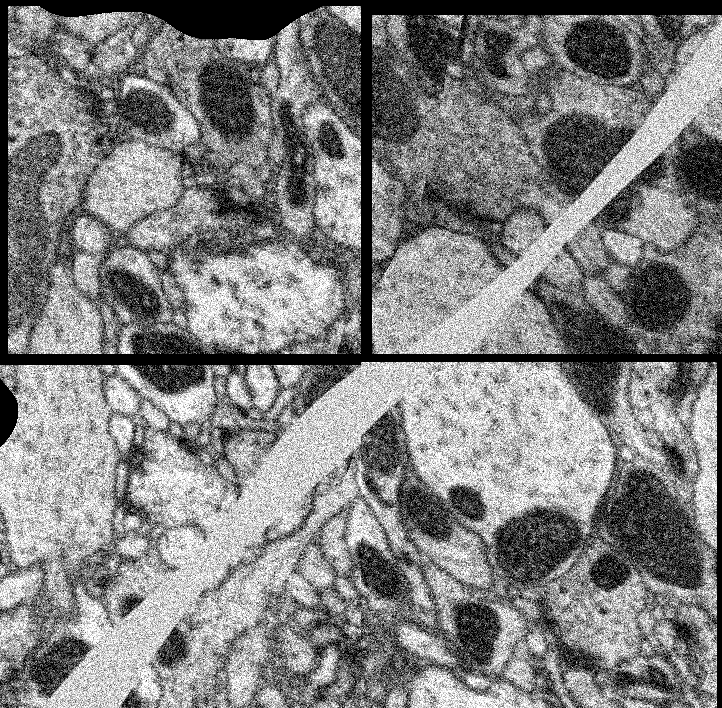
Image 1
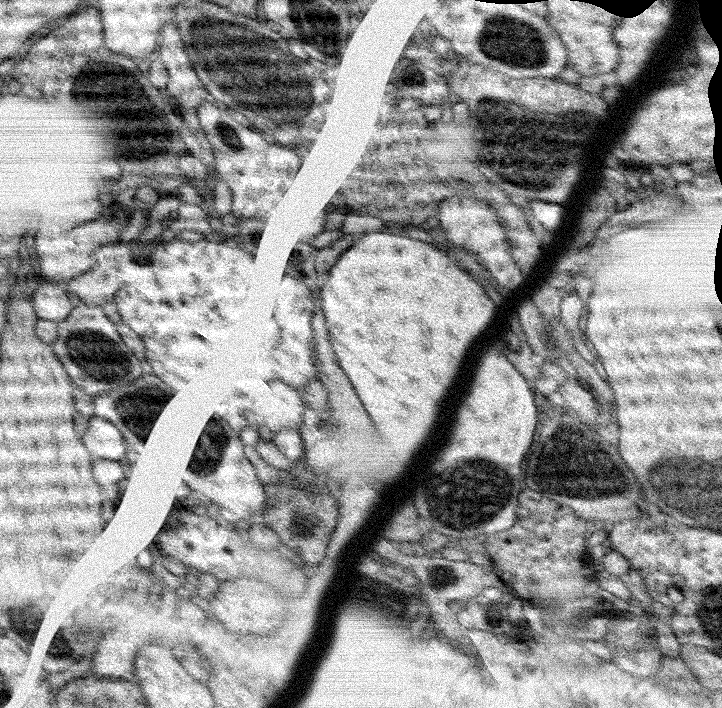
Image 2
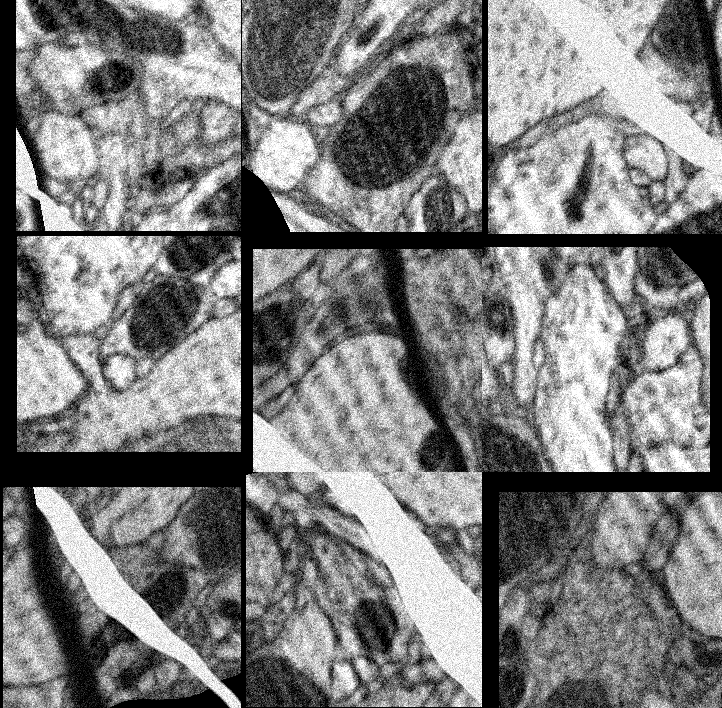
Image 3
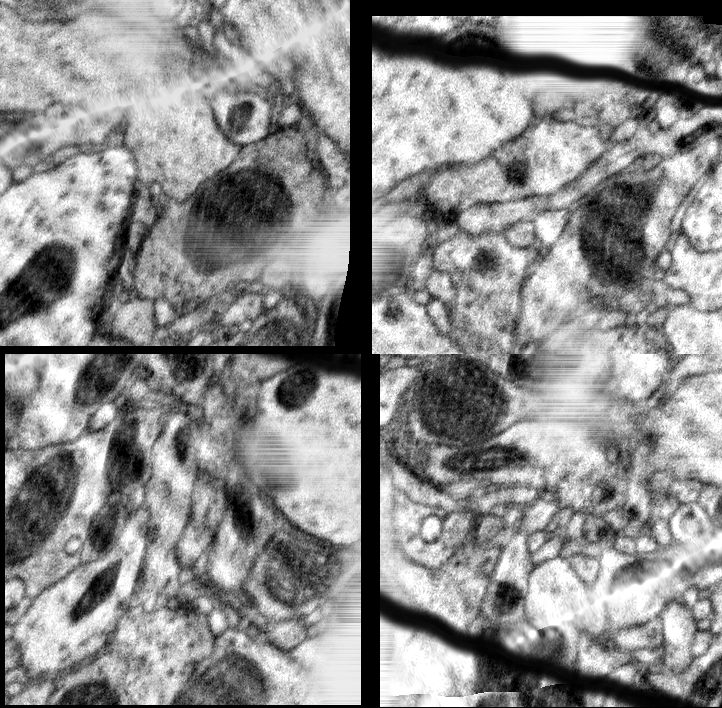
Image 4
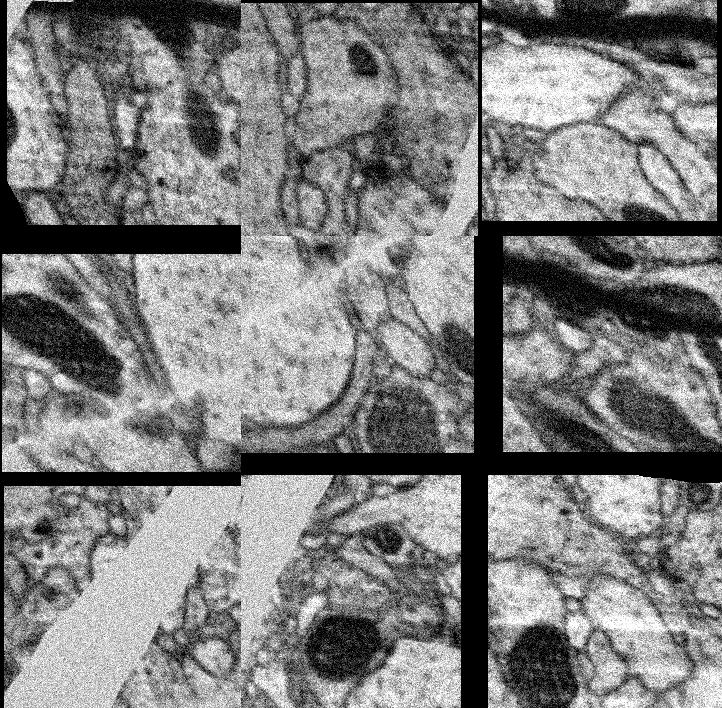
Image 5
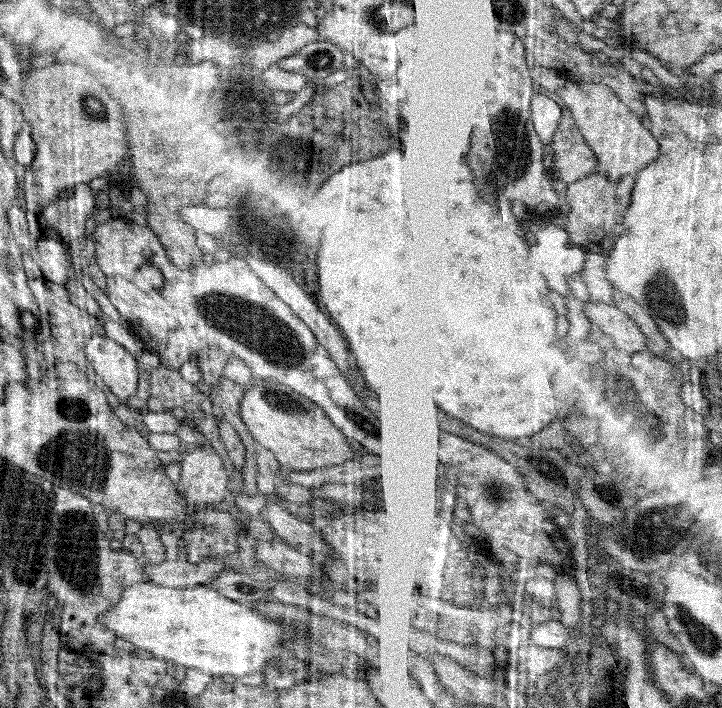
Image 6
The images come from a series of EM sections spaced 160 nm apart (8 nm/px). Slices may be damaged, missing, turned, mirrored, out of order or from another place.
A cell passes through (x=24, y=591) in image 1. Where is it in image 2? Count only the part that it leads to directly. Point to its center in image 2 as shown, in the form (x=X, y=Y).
(x=112, y=661)

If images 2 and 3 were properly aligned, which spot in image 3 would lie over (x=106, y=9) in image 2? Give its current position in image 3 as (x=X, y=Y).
(x=288, y=180)

